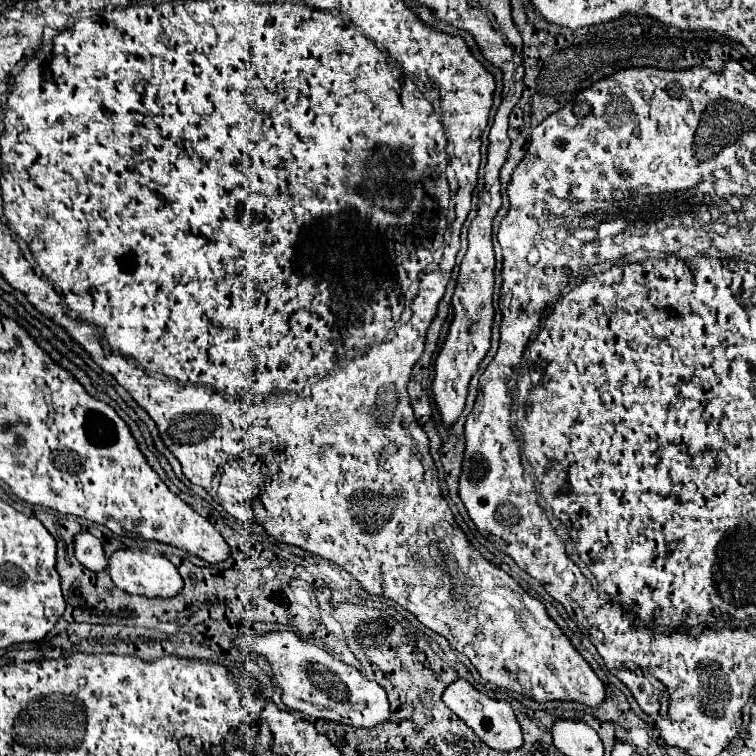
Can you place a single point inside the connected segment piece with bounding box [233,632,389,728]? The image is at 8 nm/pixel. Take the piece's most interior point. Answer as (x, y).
(312, 682)

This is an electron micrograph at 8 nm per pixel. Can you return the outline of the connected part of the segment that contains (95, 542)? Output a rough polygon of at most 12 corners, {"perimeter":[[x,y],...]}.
{"perimeter":[[89,532],[73,538],[75,558],[89,570],[107,568],[103,544]]}

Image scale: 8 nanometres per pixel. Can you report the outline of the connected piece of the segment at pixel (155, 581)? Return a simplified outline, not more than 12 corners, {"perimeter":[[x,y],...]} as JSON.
{"perimeter":[[141,548],[109,558],[117,588],[139,596],[175,596],[177,568]]}

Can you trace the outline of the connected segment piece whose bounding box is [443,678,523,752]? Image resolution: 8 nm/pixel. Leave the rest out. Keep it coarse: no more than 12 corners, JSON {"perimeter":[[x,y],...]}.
{"perimeter":[[457,678],[443,702],[491,748],[523,744],[505,700]]}

